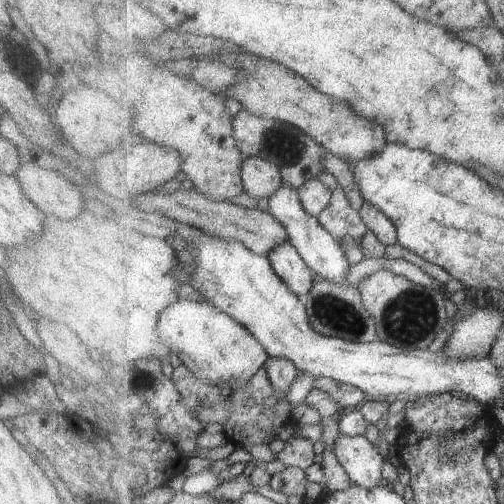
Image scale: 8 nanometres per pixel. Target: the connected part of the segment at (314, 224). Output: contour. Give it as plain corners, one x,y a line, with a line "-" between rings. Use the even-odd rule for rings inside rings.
283,185
281,186
281,190
275,196
268,198
268,200
269,213
287,228
289,241
298,249
299,254
301,254
303,260
306,260
306,263
311,267
314,274
335,284
349,285
345,277
352,264
347,260
343,248
339,246
339,240
321,226
318,217
313,216
307,212
306,208
303,208
299,189

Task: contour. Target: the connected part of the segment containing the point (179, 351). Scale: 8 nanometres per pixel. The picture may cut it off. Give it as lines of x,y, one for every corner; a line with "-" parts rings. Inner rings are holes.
185,293
185,298
183,300
179,300
177,304
173,304
173,306
169,306
163,314
161,314
161,318
159,318
159,334
161,336
161,340
165,342
165,345
167,348
171,350
171,352
174,352
176,355
178,355
178,358
182,361
182,364
187,366
187,368
194,372
195,376
198,376
201,380
207,380
210,385
215,386
223,386
223,388
243,388
246,387
247,384
250,383
250,380
254,378
255,374
263,368
267,362
267,360
270,359
270,356
268,355
268,352
266,351
266,348
263,348
263,344
259,342
258,337
254,335
248,328
244,328
243,324
241,324
238,320
235,320
235,317
229,316
226,312
221,312
219,308
217,308
215,305
210,303
209,301
203,301
203,302
195,302
191,299
187,298
187,294

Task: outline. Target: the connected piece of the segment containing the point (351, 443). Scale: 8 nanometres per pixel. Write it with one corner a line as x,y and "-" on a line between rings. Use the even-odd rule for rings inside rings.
341,434
335,444
335,454
355,485
366,489
386,485
381,471
387,457
365,436

